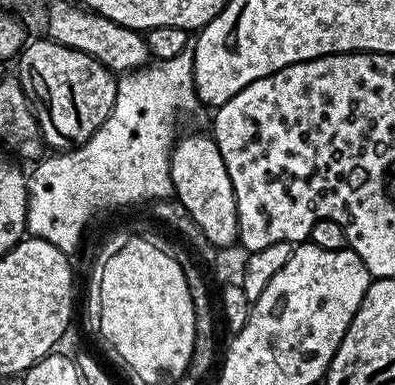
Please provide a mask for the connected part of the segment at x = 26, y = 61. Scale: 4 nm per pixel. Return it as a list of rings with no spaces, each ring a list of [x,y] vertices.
[[[42,36],[36,38],[36,42],[28,41],[17,55],[18,80],[31,97],[32,103],[39,109],[39,127],[44,143],[55,152],[74,150],[76,146],[90,140],[93,132],[97,132],[97,128],[105,124],[117,96],[116,75],[105,69],[97,60],[93,60],[93,56],[77,52],[77,48],[65,48],[65,44],[51,42]]]

